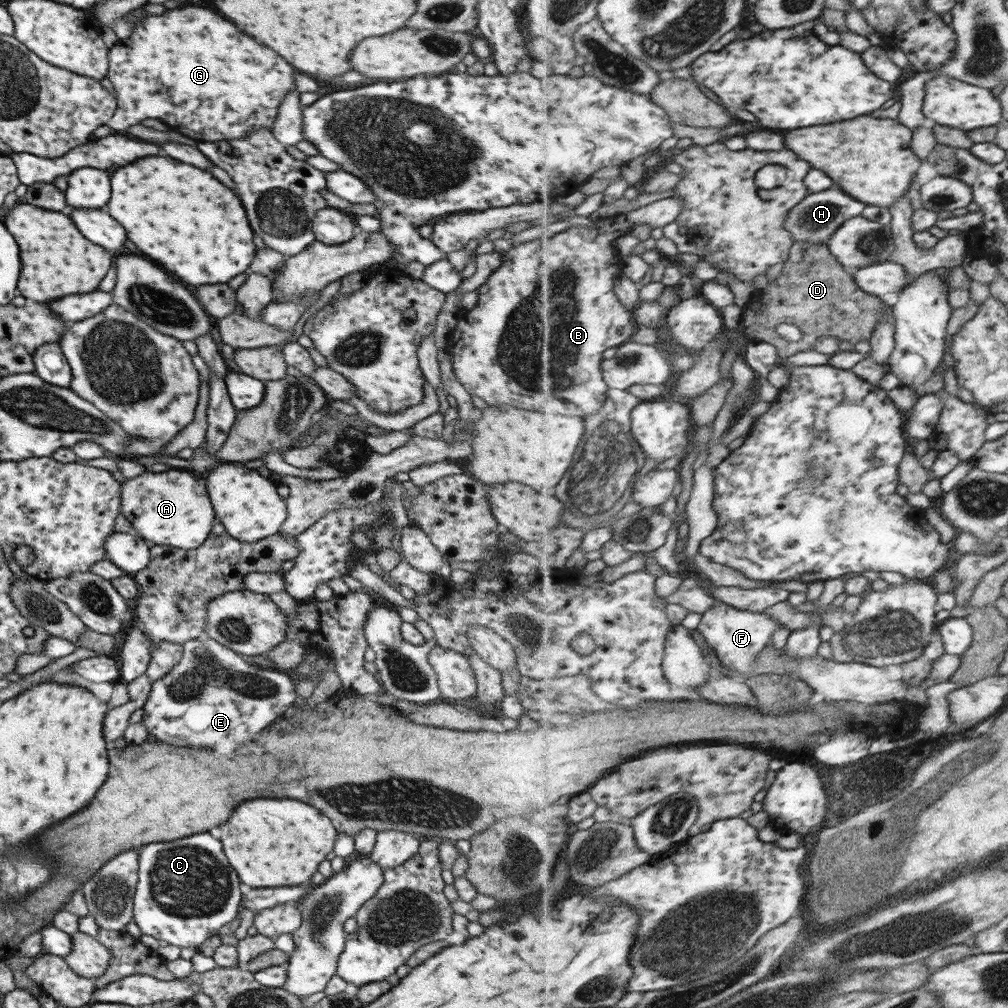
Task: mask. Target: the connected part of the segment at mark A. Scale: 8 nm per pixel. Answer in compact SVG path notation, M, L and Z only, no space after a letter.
M145 468L139 475L119 483L120 514L150 547L165 546L191 550L207 538L215 520L212 504L207 500L205 485L199 486L197 478L187 470L149 472Z

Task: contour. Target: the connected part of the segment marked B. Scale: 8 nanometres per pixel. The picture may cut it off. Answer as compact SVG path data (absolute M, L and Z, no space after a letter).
M665 198L655 203L648 204L643 208L628 211L616 215L615 217L605 217L598 219L594 224L589 226L575 225L574 227L568 227L563 222L559 222L553 227L533 227L527 230L527 233L515 241L511 248L505 252L502 252L501 265L493 270L493 273L489 274L487 281L485 281L477 289L477 306L463 314L463 316L455 316L457 323L452 331L449 333L451 340L451 368L453 368L453 374L455 378L459 380L459 384L469 392L469 394L475 394L479 396L481 400L485 400L489 407L491 406L513 406L520 410L529 411L529 404L521 404L521 396L531 396L531 392L539 392L543 396L553 396L557 400L569 400L577 406L577 410L573 408L575 414L591 414L597 413L603 408L608 399L609 385L604 379L603 362L604 352L613 347L620 347L622 344L627 343L634 334L636 334L637 326L634 322L634 313L628 307L626 307L617 296L614 291L616 286L616 280L623 275L624 258L617 252L617 238L629 234L632 228L635 228L637 224L648 224L652 228L663 228L671 222L676 222L678 216L681 214L685 201L683 199Z

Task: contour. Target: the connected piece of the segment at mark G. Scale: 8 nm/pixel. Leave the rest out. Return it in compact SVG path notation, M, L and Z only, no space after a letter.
M187 6L181 10L167 10L161 16L147 16L131 34L118 40L107 53L106 78L113 86L116 98L114 116L106 123L111 132L124 133L127 128L145 119L165 122L175 132L193 140L239 140L261 128L271 132L277 118L279 103L287 90L293 88L293 68L275 52L257 44L249 36L205 8Z

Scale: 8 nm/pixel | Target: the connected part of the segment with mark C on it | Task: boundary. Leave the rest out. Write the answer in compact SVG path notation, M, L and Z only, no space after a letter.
M199 832L171 842L145 844L139 850L137 862L137 882L132 898L132 921L138 926L141 934L163 940L167 945L197 948L203 940L217 935L217 930L223 924L231 922L235 916L238 916L237 908L243 892L239 892L237 874L227 864L219 840L211 838L207 832Z

